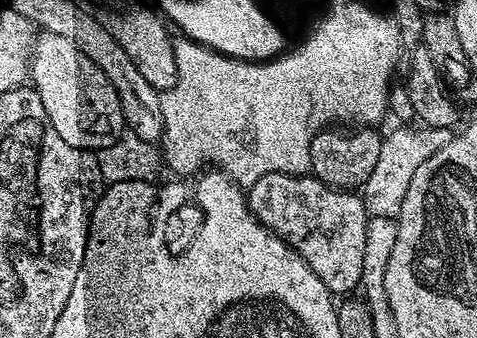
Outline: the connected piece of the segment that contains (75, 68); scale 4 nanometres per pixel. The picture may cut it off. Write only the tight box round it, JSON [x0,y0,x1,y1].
[29,31,125,149]

